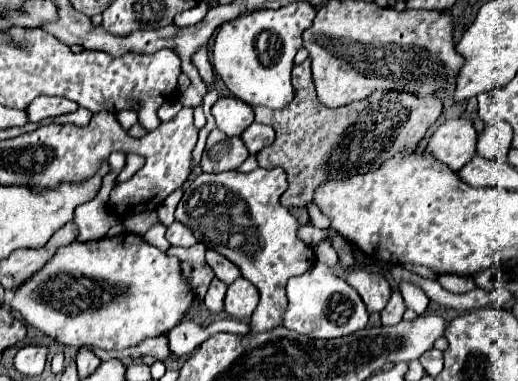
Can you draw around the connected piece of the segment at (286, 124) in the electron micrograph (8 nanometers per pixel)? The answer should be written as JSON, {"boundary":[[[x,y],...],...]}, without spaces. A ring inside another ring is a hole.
{"boundary":[[[310,59],[294,65],[292,83],[296,97],[286,109],[254,109],[256,123],[270,125],[276,131],[274,143],[260,149],[256,153],[256,161],[258,167],[280,165],[288,173],[290,187],[280,199],[284,207],[306,207],[314,201],[314,191],[320,187],[320,183],[326,183],[328,179],[348,179],[348,175],[360,175],[370,169],[376,171],[376,167],[396,157],[398,153],[412,151],[424,137],[430,123],[434,123],[442,111],[442,101],[436,95],[418,97],[408,91],[376,91],[374,99],[328,109],[318,103],[310,73]],[[356,121],[358,145],[348,145],[356,139]]]}

